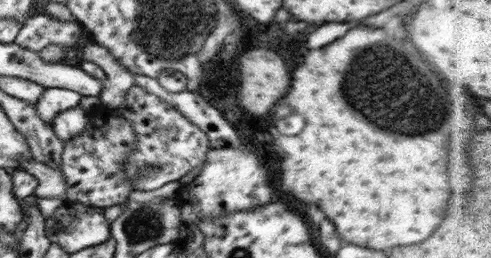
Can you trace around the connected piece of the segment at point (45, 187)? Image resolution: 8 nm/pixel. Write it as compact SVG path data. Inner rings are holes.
M34 160L20 161L17 168L38 179L39 185L34 192L38 198L56 197L62 199L63 203L69 200L65 194L65 178L62 171L54 170Z

